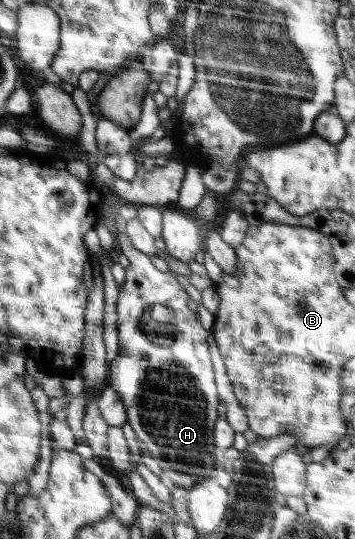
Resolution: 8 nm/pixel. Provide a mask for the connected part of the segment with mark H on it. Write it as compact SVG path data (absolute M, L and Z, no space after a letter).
M114 214L114 222L117 228L118 244L120 244L121 253L128 258L130 265L125 268L126 278L124 284L119 289L116 312L117 333L119 340L118 356L114 358L112 370L108 371L109 383L122 400L126 409L127 422L133 428L138 440L142 440L148 449L148 453L154 458L160 460L160 468L163 470L161 477L170 485L181 486L188 490L190 487L196 486L200 479L212 477L212 468L214 468L214 439L213 432L215 422L218 418L222 418L222 400L218 396L218 386L216 386L216 374L214 374L214 362L210 356L210 346L208 346L208 336L212 330L206 330L200 322L198 311L194 311L194 296L190 296L190 292L186 292L186 284L182 284L182 280L178 280L177 274L162 272L154 267L154 255L148 256L139 250L136 250L126 234L126 223L120 214Z

